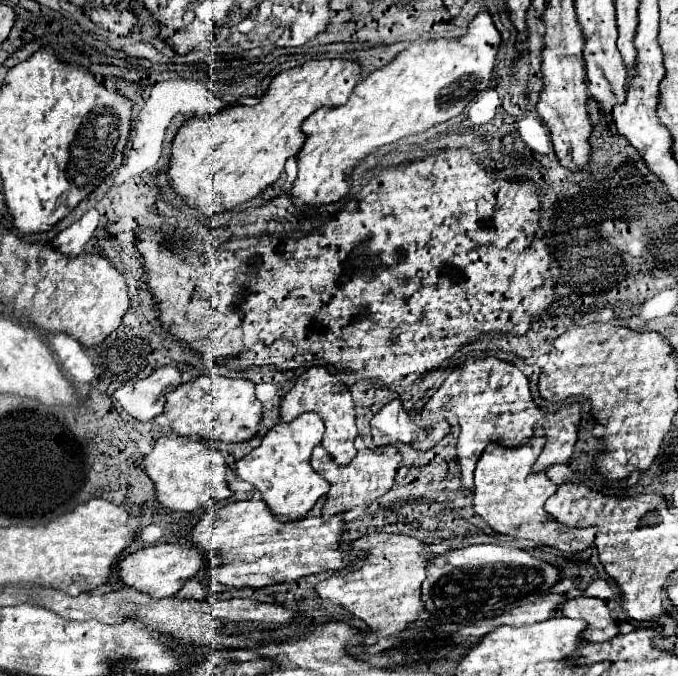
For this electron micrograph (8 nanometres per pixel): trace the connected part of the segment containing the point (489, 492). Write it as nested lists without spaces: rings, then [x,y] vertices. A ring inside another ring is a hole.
[[[535,438],[531,444],[519,448],[503,448],[499,444],[489,444],[481,454],[475,468],[475,498],[473,510],[481,516],[497,534],[507,534],[513,538],[527,538],[539,546],[555,548],[565,554],[579,554],[589,548],[595,540],[597,528],[567,528],[555,522],[543,508],[545,500],[555,494],[557,486],[545,476],[545,472],[531,474],[531,466],[541,454],[545,440]]]

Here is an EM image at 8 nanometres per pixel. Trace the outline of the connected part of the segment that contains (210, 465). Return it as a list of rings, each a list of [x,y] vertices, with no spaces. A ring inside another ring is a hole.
[[[163,436],[155,442],[153,450],[145,456],[143,468],[155,484],[157,500],[173,512],[193,512],[209,500],[221,502],[231,496],[225,482],[225,460],[217,450],[207,448],[199,438],[179,442],[175,436]]]

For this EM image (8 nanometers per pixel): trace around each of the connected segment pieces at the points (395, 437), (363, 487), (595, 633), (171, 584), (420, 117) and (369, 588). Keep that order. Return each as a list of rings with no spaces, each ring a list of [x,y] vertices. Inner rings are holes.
[[[399,400],[389,402],[387,406],[381,408],[371,420],[371,434],[373,434],[373,444],[379,446],[389,446],[389,444],[409,444],[413,446],[419,438],[419,430],[413,424],[411,416],[405,412]]]
[[[361,436],[355,438],[355,448],[357,448],[357,456],[347,466],[337,466],[321,444],[313,450],[313,456],[311,456],[313,470],[319,472],[331,484],[331,490],[329,490],[325,506],[323,506],[323,518],[325,520],[329,520],[329,518],[333,518],[337,514],[349,512],[349,510],[353,510],[353,508],[357,508],[361,504],[371,504],[373,500],[383,496],[393,486],[395,474],[397,474],[397,470],[401,466],[401,454],[387,456],[387,454],[379,454],[375,450],[369,450],[369,448],[365,448]]]
[[[579,596],[573,600],[569,598],[565,600],[565,604],[561,604],[561,614],[567,618],[581,618],[587,622],[585,636],[581,638],[585,642],[607,642],[619,634],[617,622],[611,620],[606,600],[589,596]]]
[[[157,544],[125,556],[119,562],[117,576],[129,588],[135,588],[155,598],[167,598],[167,596],[175,596],[179,588],[185,584],[185,580],[193,578],[199,572],[199,568],[203,566],[203,560],[205,558],[199,548],[179,546],[179,544]]]
[[[481,12],[471,22],[467,36],[459,40],[427,40],[427,42],[417,40],[413,42],[393,62],[389,62],[387,66],[383,66],[381,70],[373,72],[369,78],[359,82],[353,94],[349,96],[347,104],[337,106],[337,108],[319,108],[313,116],[309,116],[301,126],[301,132],[305,134],[307,140],[301,152],[297,154],[299,174],[291,188],[295,208],[305,212],[307,208],[319,208],[325,204],[339,202],[351,190],[349,174],[377,148],[397,142],[401,138],[413,136],[413,134],[427,132],[429,128],[459,116],[465,110],[467,102],[471,102],[477,92],[489,86],[493,64],[499,52],[499,42],[501,42],[501,34],[497,32],[489,12]]]
[[[367,534],[351,544],[353,550],[367,552],[365,564],[347,574],[347,576],[331,576],[313,586],[319,598],[329,600],[353,616],[361,618],[371,630],[381,630],[381,636],[399,634],[405,624],[411,624],[419,618],[423,610],[421,602],[421,584],[427,576],[427,564],[433,554],[421,554],[421,542],[409,536],[397,534]]]

